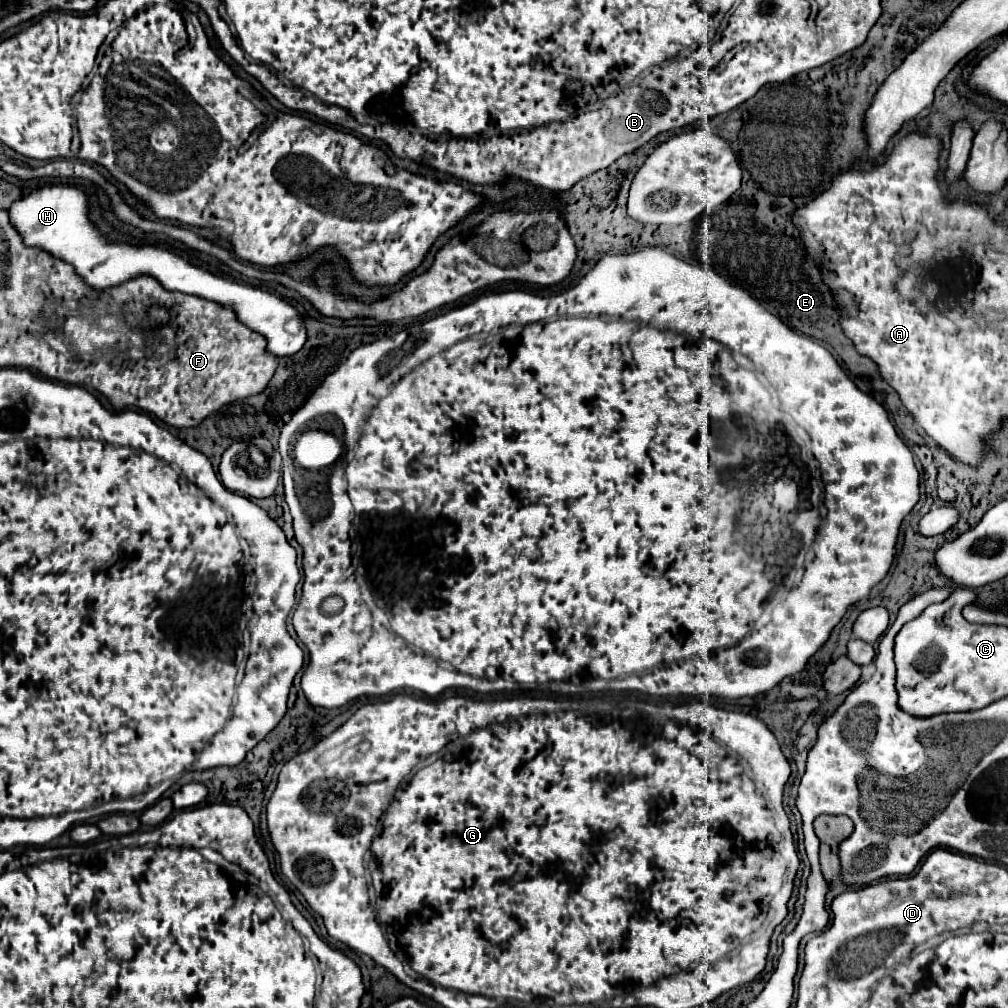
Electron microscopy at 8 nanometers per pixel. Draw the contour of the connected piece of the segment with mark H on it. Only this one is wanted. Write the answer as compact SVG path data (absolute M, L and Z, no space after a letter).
M53 184L53 186L43 186L31 192L27 198L15 202L9 208L9 220L11 220L11 226L23 238L25 246L39 248L71 264L75 268L75 274L81 276L83 282L97 292L115 288L139 276L151 276L169 292L199 296L199 298L217 302L223 308L233 310L241 324L255 330L267 340L267 352L277 358L295 354L299 348L303 348L307 340L307 332L299 312L291 304L283 302L281 298L269 292L213 276L211 272L189 264L181 256L175 256L169 250L155 248L149 242L141 246L109 244L87 220L87 198L81 190L73 186Z

